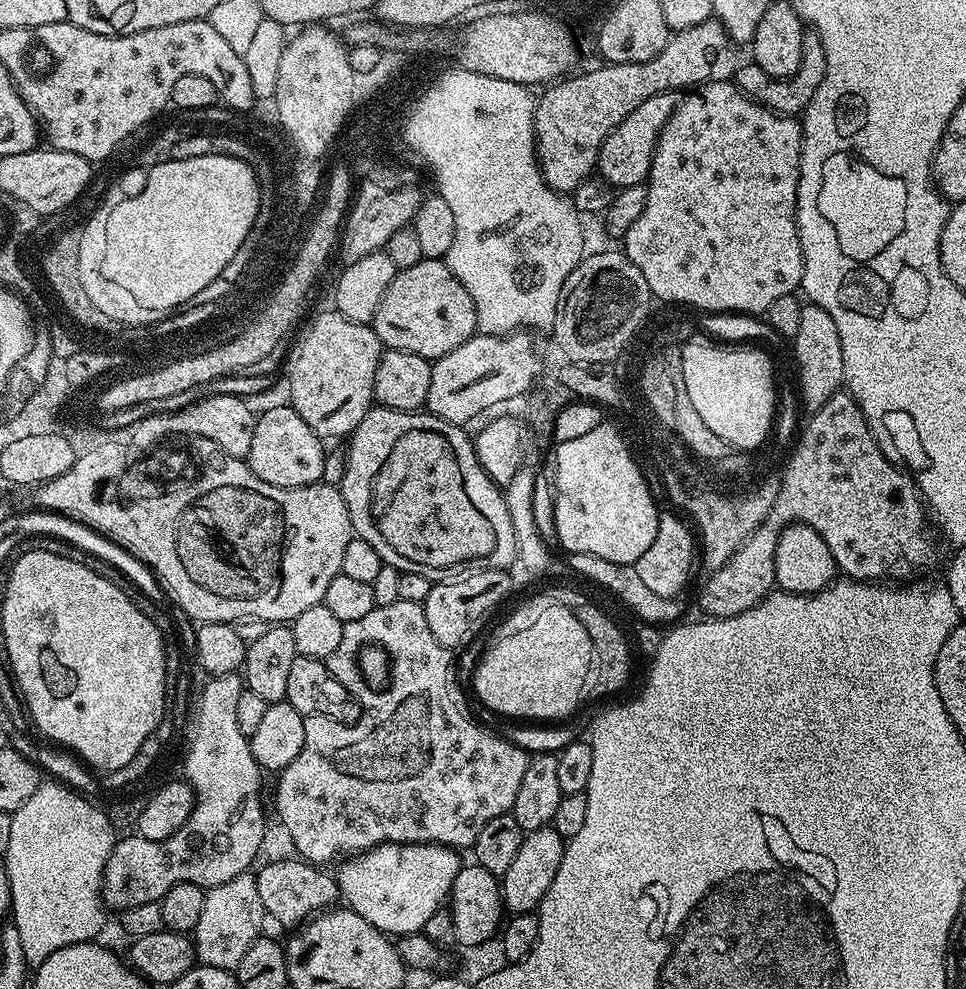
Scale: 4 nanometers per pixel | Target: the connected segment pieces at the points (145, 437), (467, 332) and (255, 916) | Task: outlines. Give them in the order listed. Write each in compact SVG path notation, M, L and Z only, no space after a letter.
M204 396L193 404L185 403L177 412L155 412L153 416L143 416L130 430L130 443L140 452L151 451L161 443L163 436L178 432L180 436L201 436L217 444L227 456L244 460L250 454L254 439L257 413L247 399L242 396Z
M422 259L414 266L399 269L374 314L371 326L385 349L418 354L433 362L440 356L450 354L450 350L462 346L462 342L466 342L478 332L474 302L470 294L466 294L466 286L462 286L462 282L454 278L454 274L444 260Z
M250 872L238 875L230 882L207 889L206 894L198 926L192 933L197 961L216 969L235 971L243 955L263 933L264 920L268 916L259 897L256 877Z

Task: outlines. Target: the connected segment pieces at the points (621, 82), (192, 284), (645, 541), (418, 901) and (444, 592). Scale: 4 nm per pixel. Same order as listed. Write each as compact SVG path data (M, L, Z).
M709 18L698 22L698 26L681 28L669 35L666 46L650 62L604 62L601 68L592 68L581 76L569 75L545 87L536 101L534 118L536 159L540 161L544 183L554 192L573 192L597 171L596 159L602 142L626 114L638 110L646 98L654 98L663 92L679 93L680 88L692 90L705 83L713 75L712 67L720 51L729 44L720 21Z
M203 156L202 158L186 158L185 160L165 159L165 164L153 163L147 169L146 191L138 198L138 202L124 204L122 210L114 213L114 219L108 220L108 275L114 274L119 284L124 284L128 292L140 296L144 304L152 304L152 308L170 306L173 310L192 302L200 291L206 289L210 282L221 274L223 267L230 262L230 258L237 253L243 239L250 232L256 215L259 212L259 182L255 169L238 158L229 156Z
M601 422L598 426L594 426L594 430L588 431L584 437L573 438L570 442L556 444L554 450L556 450L556 457L554 457L556 466L556 505L550 510L550 520L556 523L557 542L565 548L565 553L568 554L581 552L582 554L597 556L598 558L606 558L615 564L635 565L636 560L642 558L642 554L646 554L646 550L650 547L650 542L654 542L654 534L658 534L660 512L658 507L656 508L658 500L652 496L639 465L636 464L635 458L626 450L621 429L619 427L618 429L611 428L608 422Z
M379 844L369 852L347 857L335 869L336 885L340 887L343 903L353 912L362 914L370 926L392 938L423 932L430 917L445 907L452 891L452 883L462 866L461 853L444 844Z
M485 568L459 578L433 583L423 603L430 634L434 634L440 645L449 650L457 650L463 644L470 643L483 630L488 615L507 598L512 588L508 575L503 568Z

